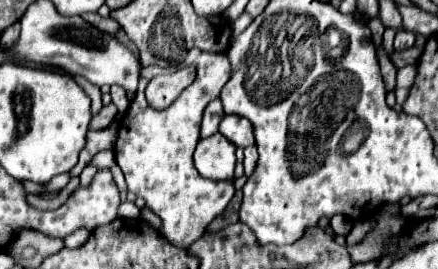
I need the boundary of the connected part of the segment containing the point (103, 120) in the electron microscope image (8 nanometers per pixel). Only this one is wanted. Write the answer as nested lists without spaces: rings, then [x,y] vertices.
[[[115,104],[105,106],[105,108],[103,108],[103,110],[97,114],[97,116],[93,116],[93,120],[91,120],[89,128],[91,128],[91,130],[103,130],[103,128],[107,128],[107,126],[113,122],[115,114],[117,114]]]

